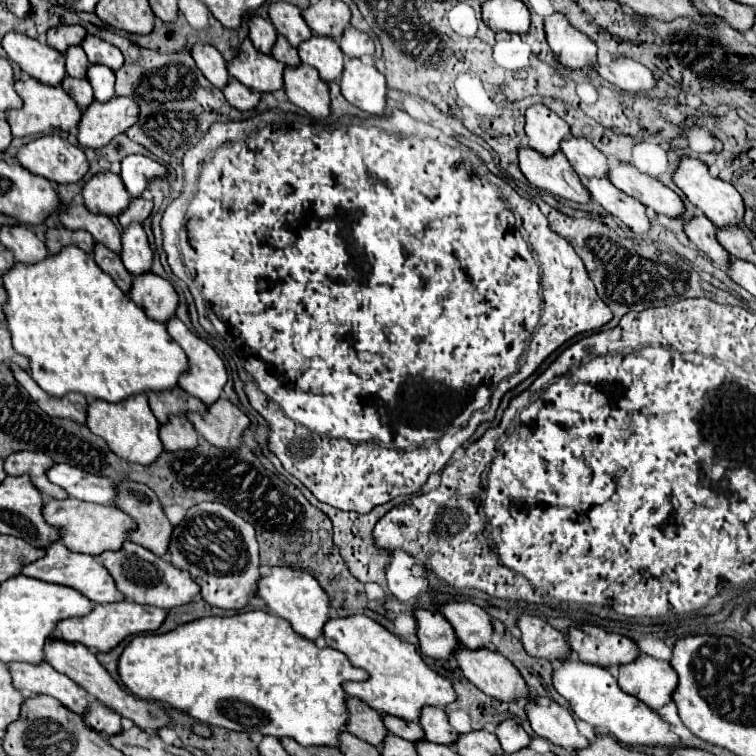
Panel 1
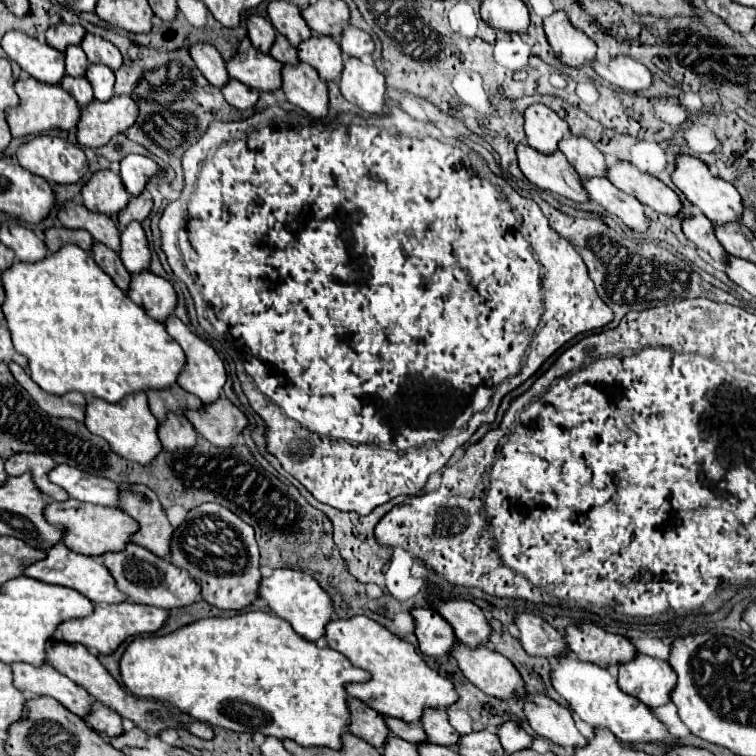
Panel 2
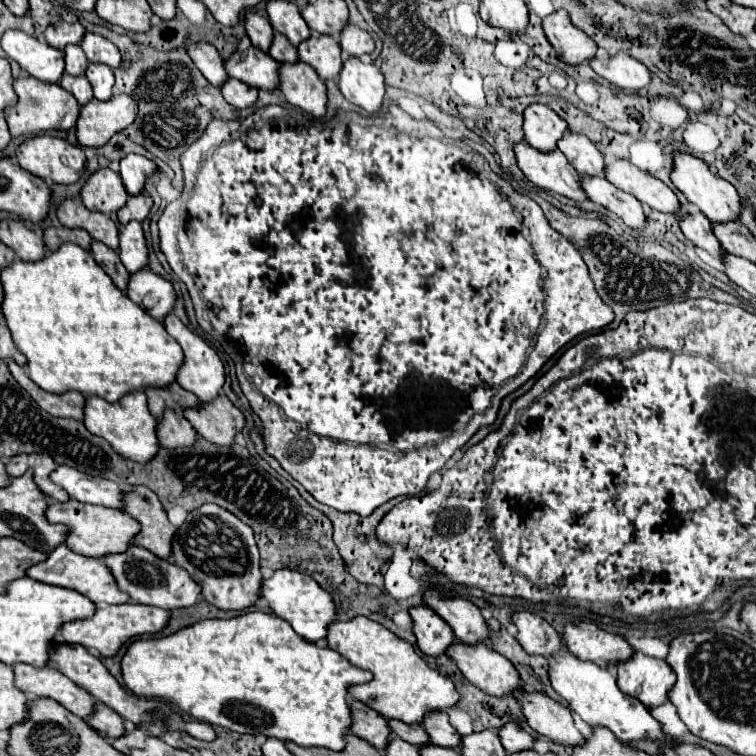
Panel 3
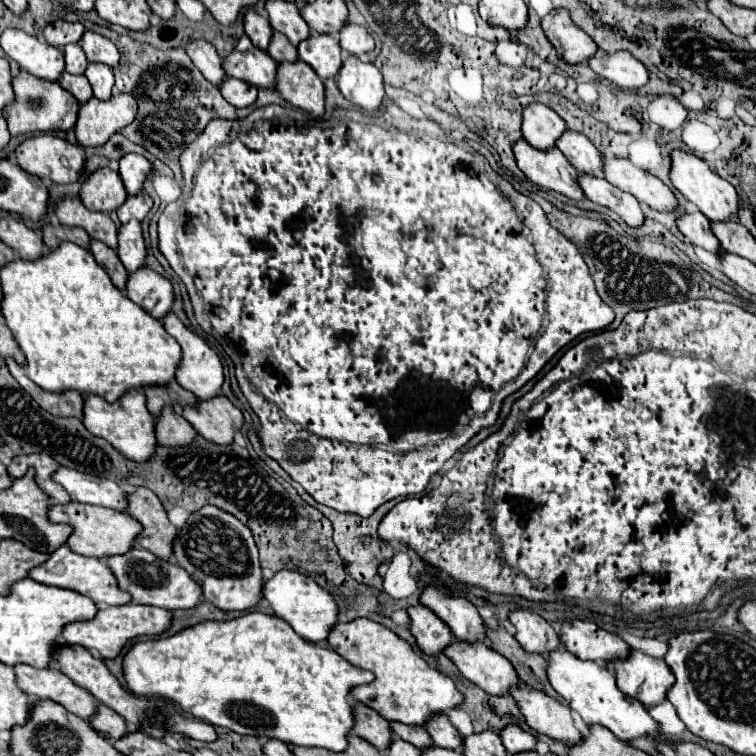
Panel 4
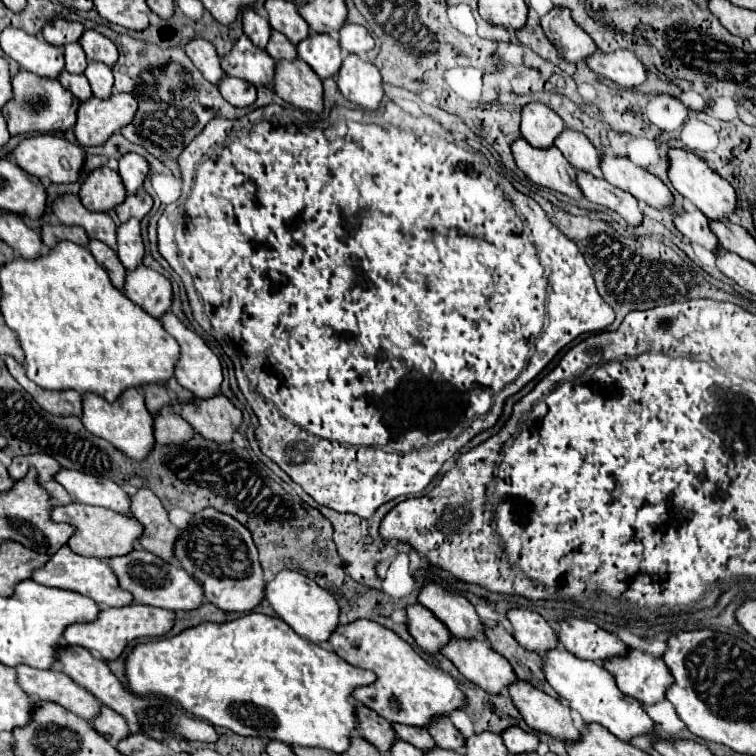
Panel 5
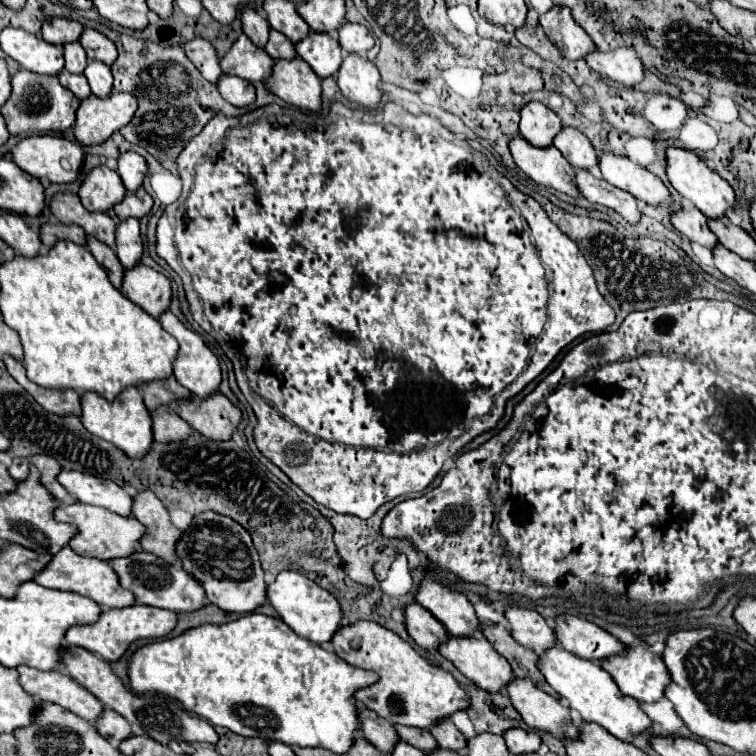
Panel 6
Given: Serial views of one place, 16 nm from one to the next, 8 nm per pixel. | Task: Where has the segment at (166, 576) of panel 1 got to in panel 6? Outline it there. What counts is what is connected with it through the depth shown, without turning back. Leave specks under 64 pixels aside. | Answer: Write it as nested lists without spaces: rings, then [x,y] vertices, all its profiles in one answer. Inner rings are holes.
[[[136,550],[124,558],[108,560],[108,564],[118,574],[120,586],[134,594],[136,604],[148,604],[148,606],[156,606],[156,608],[172,610],[172,612],[192,612],[204,606],[204,600],[206,600],[204,588],[178,564],[168,564],[160,560],[158,556],[144,550]]]

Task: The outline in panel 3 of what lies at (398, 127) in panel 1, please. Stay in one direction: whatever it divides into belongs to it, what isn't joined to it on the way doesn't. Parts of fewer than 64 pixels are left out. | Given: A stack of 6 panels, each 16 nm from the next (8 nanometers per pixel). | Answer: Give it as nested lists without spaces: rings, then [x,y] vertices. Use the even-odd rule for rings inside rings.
[[[280,106],[256,110],[252,116],[236,122],[210,122],[200,140],[196,140],[192,148],[188,148],[180,158],[184,176],[182,194],[166,206],[158,221],[158,228],[160,248],[166,254],[166,260],[174,274],[186,284],[196,308],[198,324],[204,328],[204,332],[214,336],[216,330],[218,334],[228,334],[234,340],[242,340],[244,372],[252,380],[248,380],[246,374],[238,376],[238,380],[252,410],[262,418],[266,452],[274,456],[282,464],[282,468],[294,480],[298,480],[318,502],[328,504],[340,512],[356,512],[360,516],[368,516],[374,508],[396,496],[420,494],[430,474],[438,472],[446,464],[446,460],[458,448],[462,448],[480,426],[492,424],[496,420],[496,412],[506,394],[514,392],[528,378],[532,378],[542,368],[542,364],[552,354],[556,354],[566,342],[570,342],[578,334],[602,330],[604,326],[608,326],[614,320],[614,312],[600,300],[582,256],[564,236],[550,228],[540,206],[534,200],[520,196],[507,180],[496,176],[490,170],[488,162],[470,146],[466,146],[460,140],[446,138],[432,122],[418,122],[404,114],[400,108],[390,108],[390,114],[386,114],[384,120],[382,115],[365,117],[358,112],[344,112],[356,114],[356,118],[342,118],[338,116],[342,112],[344,111],[337,112],[331,121],[324,123],[324,130],[316,126],[302,126],[290,110],[284,110]],[[316,434],[328,438],[344,438],[346,442],[318,438]]]

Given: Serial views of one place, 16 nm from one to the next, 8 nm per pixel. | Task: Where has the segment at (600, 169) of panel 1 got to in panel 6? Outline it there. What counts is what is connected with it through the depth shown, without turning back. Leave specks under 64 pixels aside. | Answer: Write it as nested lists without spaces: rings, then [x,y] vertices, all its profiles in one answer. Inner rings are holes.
[[[564,128],[560,132],[560,136],[556,136],[554,146],[564,154],[564,158],[574,166],[574,168],[582,168],[592,172],[594,176],[600,176],[600,168],[598,168],[598,152],[594,150],[594,146],[590,144],[590,140],[574,128]]]

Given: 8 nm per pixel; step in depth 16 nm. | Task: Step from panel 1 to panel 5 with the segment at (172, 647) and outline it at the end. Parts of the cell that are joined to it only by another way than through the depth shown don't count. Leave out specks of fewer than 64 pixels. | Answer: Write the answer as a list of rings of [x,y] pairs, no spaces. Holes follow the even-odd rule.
[[[248,612],[230,622],[202,622],[172,638],[138,644],[126,656],[124,666],[128,686],[134,694],[166,696],[196,718],[242,736],[282,740],[294,746],[320,746],[332,752],[348,748],[348,738],[356,726],[354,704],[350,702],[352,690],[376,680],[374,672],[360,670],[336,652],[298,636],[282,618],[260,612]]]

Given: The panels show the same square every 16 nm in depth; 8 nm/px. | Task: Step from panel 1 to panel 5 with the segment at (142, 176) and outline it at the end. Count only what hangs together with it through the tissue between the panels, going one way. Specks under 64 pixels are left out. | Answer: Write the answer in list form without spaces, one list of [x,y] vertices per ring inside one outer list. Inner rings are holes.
[[[124,154],[120,160],[118,160],[120,168],[118,168],[118,174],[122,176],[122,182],[126,186],[126,192],[128,194],[136,194],[140,188],[142,188],[142,182],[144,178],[148,176],[150,172],[150,164],[144,156],[140,154]]]

